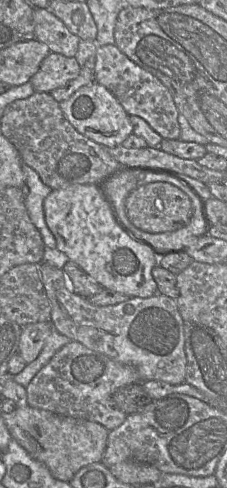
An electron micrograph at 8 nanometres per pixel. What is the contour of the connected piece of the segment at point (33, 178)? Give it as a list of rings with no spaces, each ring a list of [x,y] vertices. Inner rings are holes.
[[[23,162],[22,170],[25,176],[25,185],[29,188],[25,196],[25,205],[29,217],[39,230],[45,246],[56,248],[56,239],[45,221],[43,203],[45,198],[53,190],[40,178],[39,174],[29,165]]]

